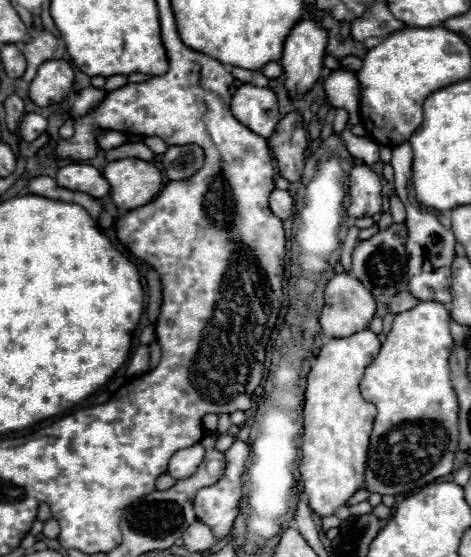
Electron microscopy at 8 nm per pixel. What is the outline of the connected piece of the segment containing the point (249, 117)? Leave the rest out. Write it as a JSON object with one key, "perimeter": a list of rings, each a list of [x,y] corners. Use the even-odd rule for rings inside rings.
{"perimeter":[[[242,84],[236,90],[230,108],[240,124],[244,124],[262,138],[270,138],[276,124],[282,118],[276,94],[270,88],[258,88],[252,84]],[[272,100],[274,100],[274,124],[272,124]]]}

